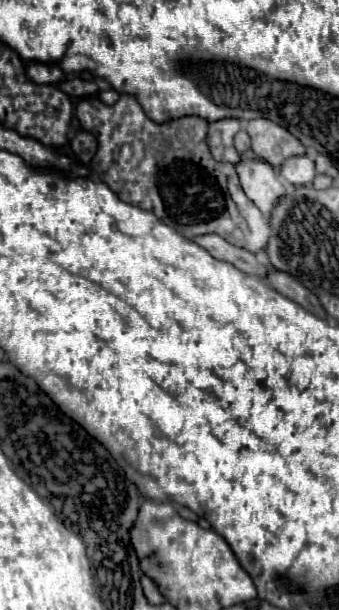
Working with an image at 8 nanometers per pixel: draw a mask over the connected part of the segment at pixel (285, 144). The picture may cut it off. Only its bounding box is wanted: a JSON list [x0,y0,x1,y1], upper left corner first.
[246,120,306,166]

